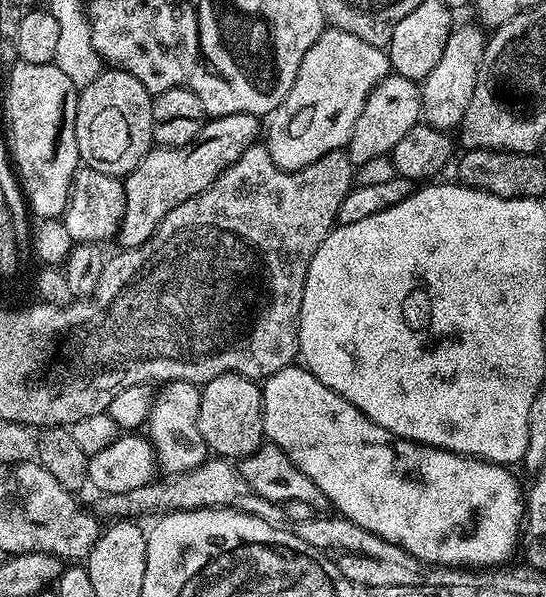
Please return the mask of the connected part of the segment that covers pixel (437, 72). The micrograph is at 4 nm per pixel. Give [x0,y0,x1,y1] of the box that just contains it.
[420,24,487,131]

